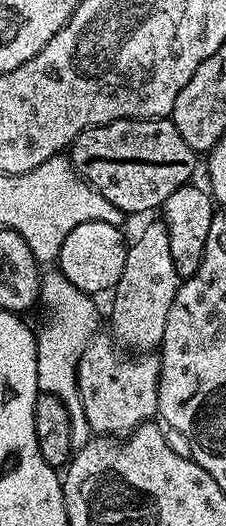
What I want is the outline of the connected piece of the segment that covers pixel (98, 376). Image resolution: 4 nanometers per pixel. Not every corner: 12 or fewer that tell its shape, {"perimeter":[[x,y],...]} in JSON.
{"perimeter":[[96,334],[77,386],[92,433],[156,419],[158,355]]}

